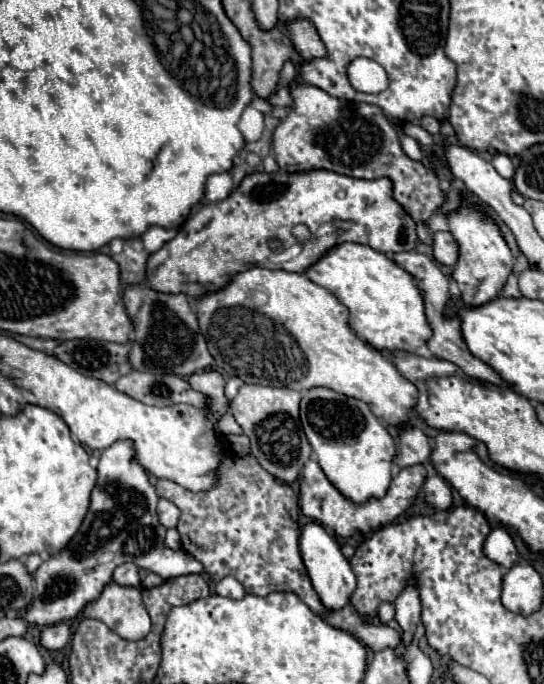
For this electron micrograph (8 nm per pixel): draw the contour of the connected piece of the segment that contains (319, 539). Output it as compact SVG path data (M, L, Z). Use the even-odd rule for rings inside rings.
M310 521L300 531L300 555L302 555L306 571L312 579L312 585L314 585L316 593L320 595L324 607L334 609L334 611L342 609L348 603L350 595L354 593L356 577L354 577L354 571L352 571L348 559L342 555L340 545L336 543L336 539L330 537L320 523Z

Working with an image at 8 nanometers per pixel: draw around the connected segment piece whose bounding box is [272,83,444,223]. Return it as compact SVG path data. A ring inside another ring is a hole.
M308 83L290 85L290 93L294 99L292 111L278 123L272 139L272 153L282 171L328 169L358 179L390 177L394 181L394 199L420 223L428 221L444 203L436 173L406 157L396 127L380 107L342 101Z

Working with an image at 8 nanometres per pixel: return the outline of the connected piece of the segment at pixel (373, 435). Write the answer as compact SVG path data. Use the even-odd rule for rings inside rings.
M314 387L302 395L300 421L314 453L318 455L318 465L342 495L354 503L386 495L392 479L392 457L396 455L396 445L364 401L344 397L332 389Z

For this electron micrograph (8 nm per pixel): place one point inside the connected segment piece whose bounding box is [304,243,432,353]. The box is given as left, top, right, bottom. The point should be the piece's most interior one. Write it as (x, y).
(386, 310)

